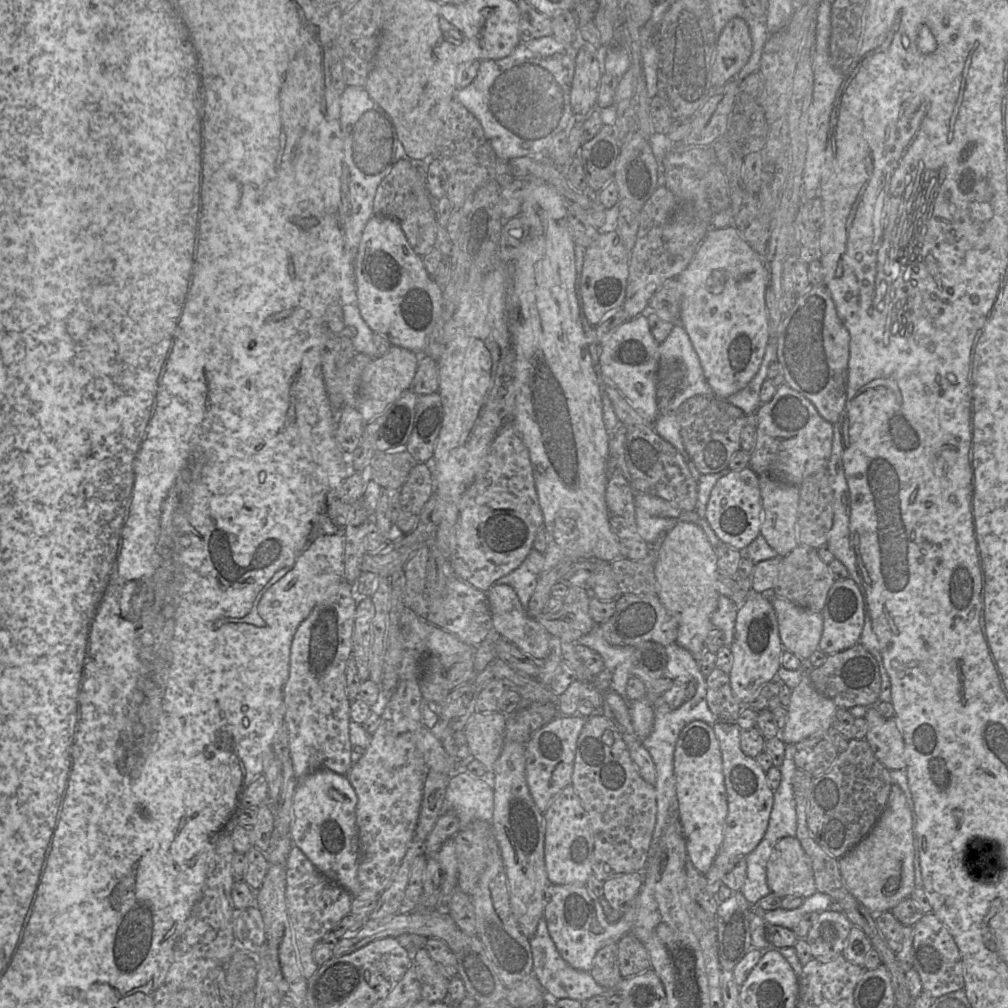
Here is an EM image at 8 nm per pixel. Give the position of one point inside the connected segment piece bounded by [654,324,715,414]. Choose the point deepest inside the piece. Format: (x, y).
(679, 376)

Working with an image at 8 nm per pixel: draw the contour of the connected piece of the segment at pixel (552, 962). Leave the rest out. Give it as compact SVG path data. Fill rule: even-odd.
M543 919L539 922L535 935L529 940L533 956L533 976L540 982L552 1000L570 998L584 1003L594 996L604 995L607 997L612 991L597 984L589 972L572 968L561 957Z

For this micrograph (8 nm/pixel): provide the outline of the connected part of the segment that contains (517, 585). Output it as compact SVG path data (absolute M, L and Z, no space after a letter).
M532 549L522 564L509 574L498 579L496 585L511 586L518 595L523 607L527 609L544 562L544 554Z

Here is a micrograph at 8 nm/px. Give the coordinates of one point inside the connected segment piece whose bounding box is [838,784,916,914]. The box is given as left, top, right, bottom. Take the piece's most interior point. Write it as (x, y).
(879, 872)

